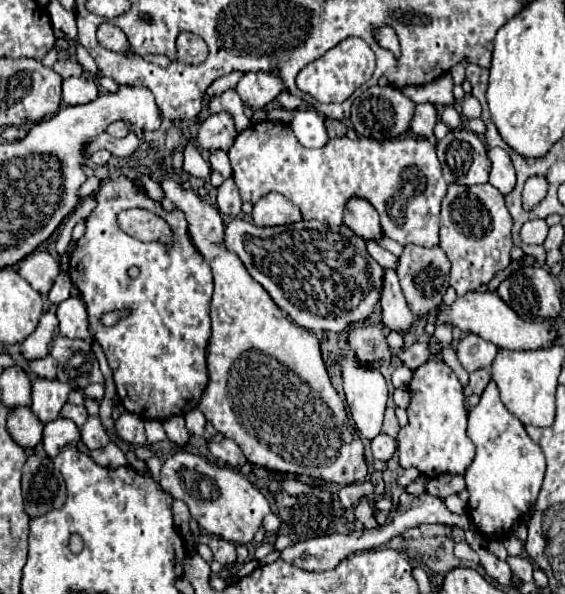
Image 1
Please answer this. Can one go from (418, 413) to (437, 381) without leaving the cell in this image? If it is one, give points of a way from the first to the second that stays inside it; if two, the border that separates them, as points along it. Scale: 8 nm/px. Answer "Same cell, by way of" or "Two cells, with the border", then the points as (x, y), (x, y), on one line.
Same cell, by way of (434, 400)

